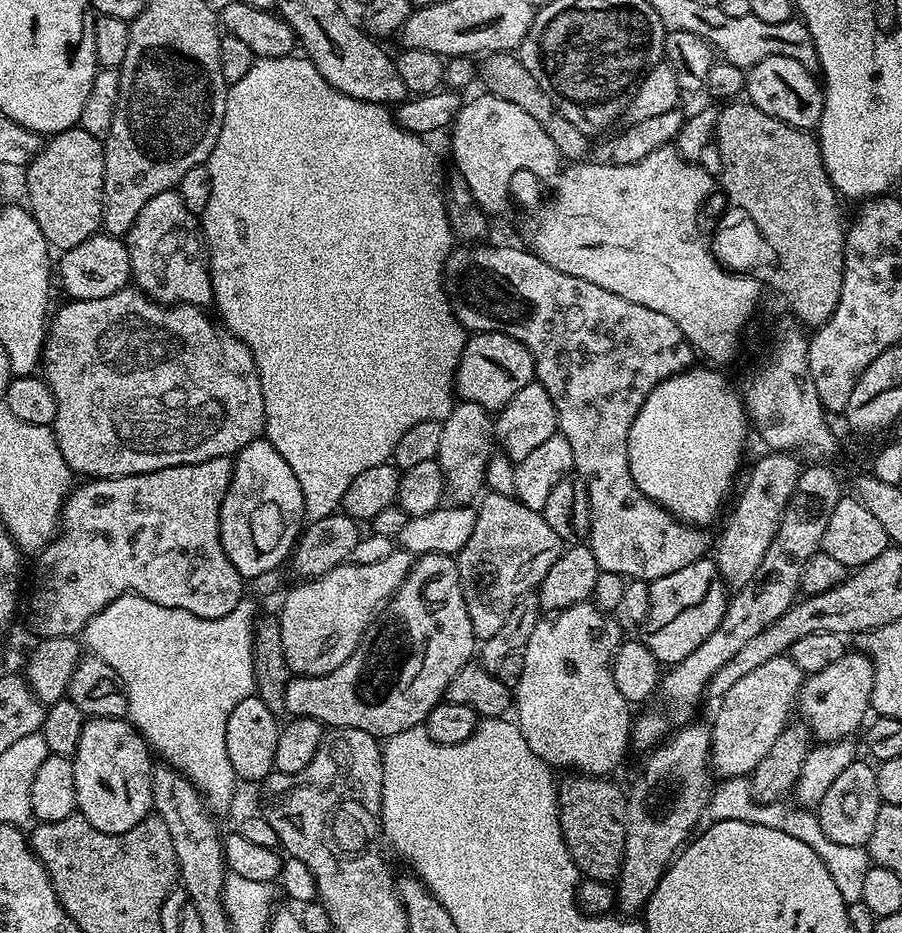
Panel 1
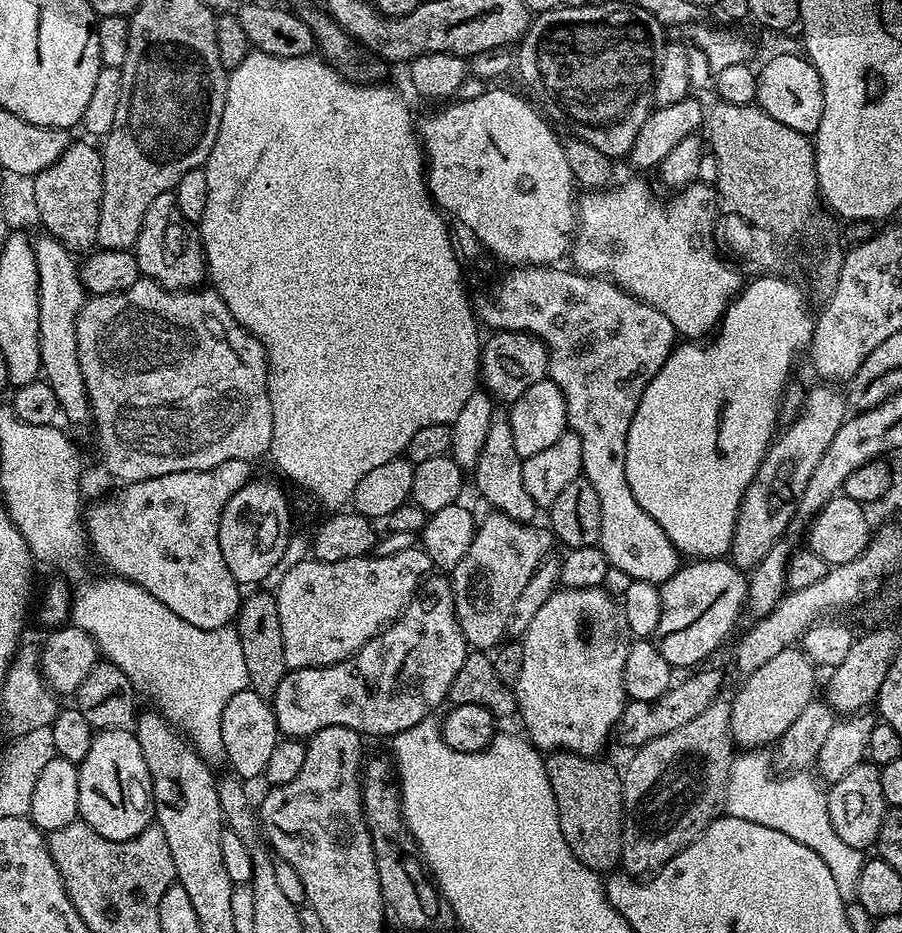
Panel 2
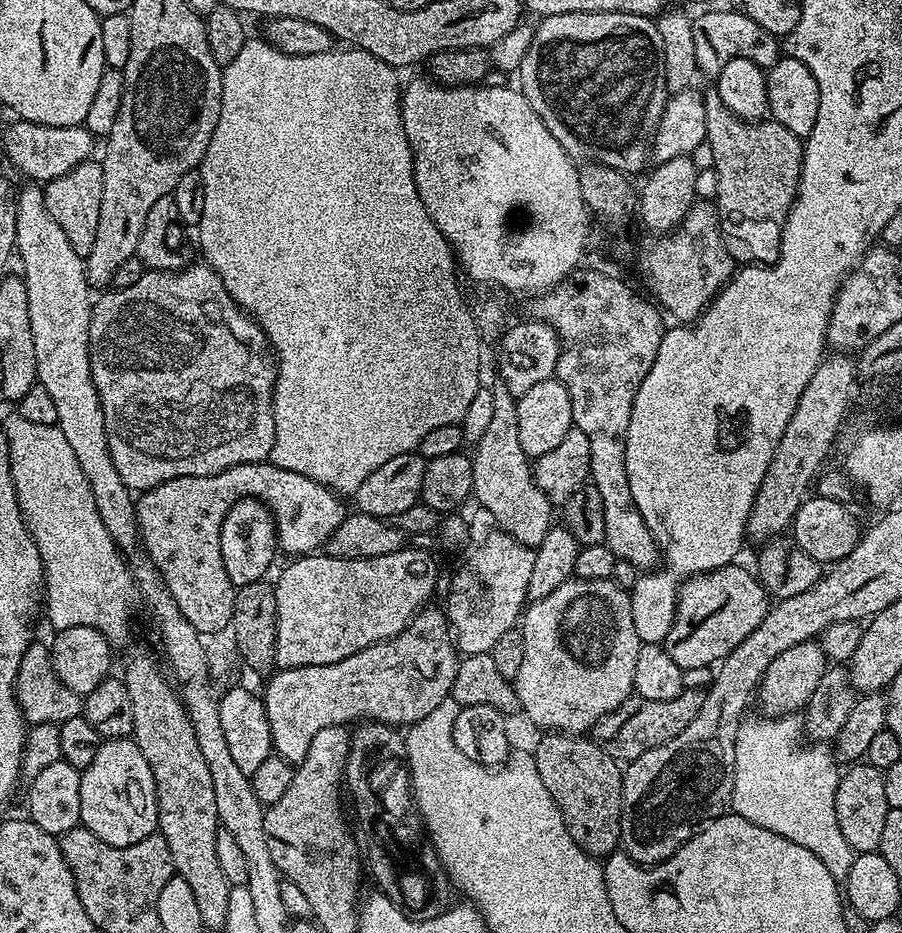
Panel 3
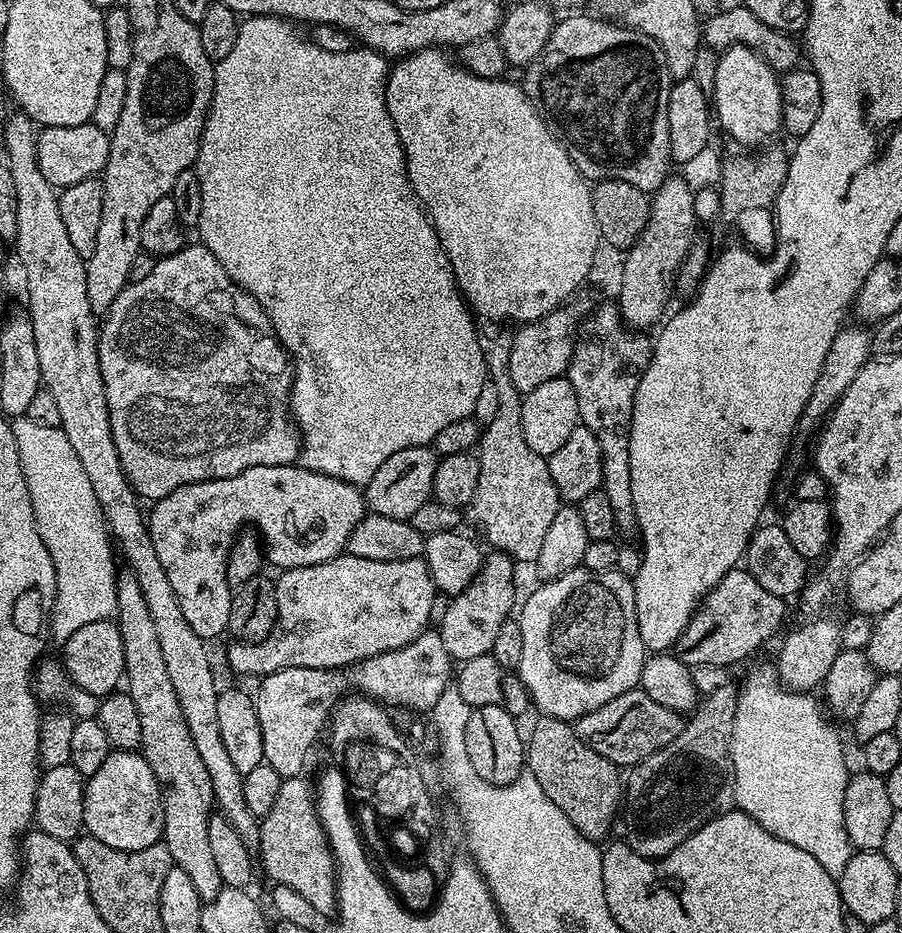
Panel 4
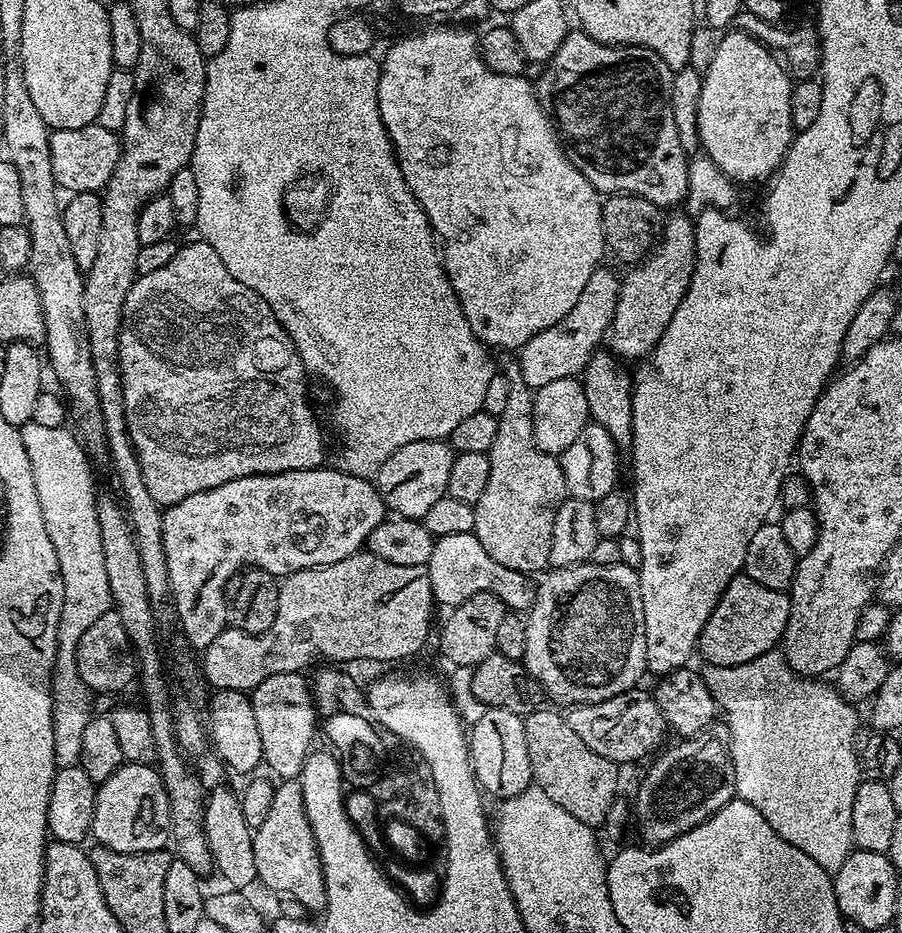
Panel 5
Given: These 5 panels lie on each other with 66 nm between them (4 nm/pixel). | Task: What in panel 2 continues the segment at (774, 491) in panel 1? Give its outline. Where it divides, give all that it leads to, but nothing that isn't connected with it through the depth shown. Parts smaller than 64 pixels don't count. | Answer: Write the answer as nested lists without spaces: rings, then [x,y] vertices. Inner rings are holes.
[[[824,382],[817,385],[817,388],[803,393],[802,403],[795,413],[796,421],[769,444],[768,453],[758,466],[758,474],[754,474],[750,486],[746,486],[730,549],[732,563],[741,570],[755,568],[766,554],[770,554],[774,545],[785,539],[784,531],[787,533],[792,527],[792,519],[797,516],[796,503],[806,490],[810,474],[814,474],[814,466],[822,462],[822,454],[826,454],[830,442],[834,442],[834,434],[838,434],[844,425],[845,393]]]

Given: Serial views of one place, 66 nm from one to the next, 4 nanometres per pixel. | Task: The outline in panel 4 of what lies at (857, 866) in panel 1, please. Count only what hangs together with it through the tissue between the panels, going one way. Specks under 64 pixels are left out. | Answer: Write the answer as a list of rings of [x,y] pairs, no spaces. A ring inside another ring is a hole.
[[[775,663],[760,664],[749,670],[744,685],[739,685],[736,693],[732,731],[732,761],[736,783],[734,804],[739,811],[754,818],[758,826],[782,838],[782,842],[790,842],[790,846],[806,850],[806,854],[813,856],[822,865],[826,874],[838,878],[842,870],[846,870],[846,862],[850,862],[854,851],[843,820],[843,799],[846,798],[850,769],[844,761],[844,744],[836,733],[837,725],[826,715],[821,701],[817,697],[816,701],[814,697],[806,692],[786,690],[776,674]]]

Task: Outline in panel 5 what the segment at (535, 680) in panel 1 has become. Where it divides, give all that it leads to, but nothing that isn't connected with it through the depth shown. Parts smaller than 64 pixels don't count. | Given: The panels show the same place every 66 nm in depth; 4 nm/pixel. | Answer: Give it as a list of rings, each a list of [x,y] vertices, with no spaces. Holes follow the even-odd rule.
[[[594,563],[575,564],[569,568],[552,568],[549,576],[539,582],[535,589],[535,600],[531,608],[526,612],[526,654],[523,658],[524,668],[534,679],[544,687],[545,697],[549,701],[557,700],[563,706],[575,706],[578,704],[593,704],[602,702],[606,698],[614,698],[614,694],[622,694],[626,690],[637,687],[640,679],[648,672],[646,662],[646,618],[642,610],[642,590],[640,589],[640,574],[637,569],[625,564],[614,566],[598,566]]]

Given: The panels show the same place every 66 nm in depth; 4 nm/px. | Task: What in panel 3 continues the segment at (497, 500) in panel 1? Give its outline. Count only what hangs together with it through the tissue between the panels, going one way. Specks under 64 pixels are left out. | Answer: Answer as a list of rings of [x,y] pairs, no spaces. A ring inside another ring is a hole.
[[[493,531],[453,574],[448,588],[446,615],[456,647],[464,656],[491,652],[494,642],[498,642],[506,630],[517,627],[528,600],[536,548],[524,545],[504,531]]]

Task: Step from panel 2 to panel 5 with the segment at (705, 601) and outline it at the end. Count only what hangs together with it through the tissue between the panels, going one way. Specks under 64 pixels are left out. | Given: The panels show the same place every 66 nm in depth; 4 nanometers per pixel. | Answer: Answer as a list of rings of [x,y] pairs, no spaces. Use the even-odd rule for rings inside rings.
[[[743,574],[736,576],[721,594],[706,626],[702,626],[698,656],[701,656],[704,664],[714,666],[738,666],[742,662],[750,662],[762,654],[773,651],[783,641],[786,622],[789,618],[790,596],[787,591],[770,590],[770,586],[762,586],[762,582],[754,582],[754,578]]]

